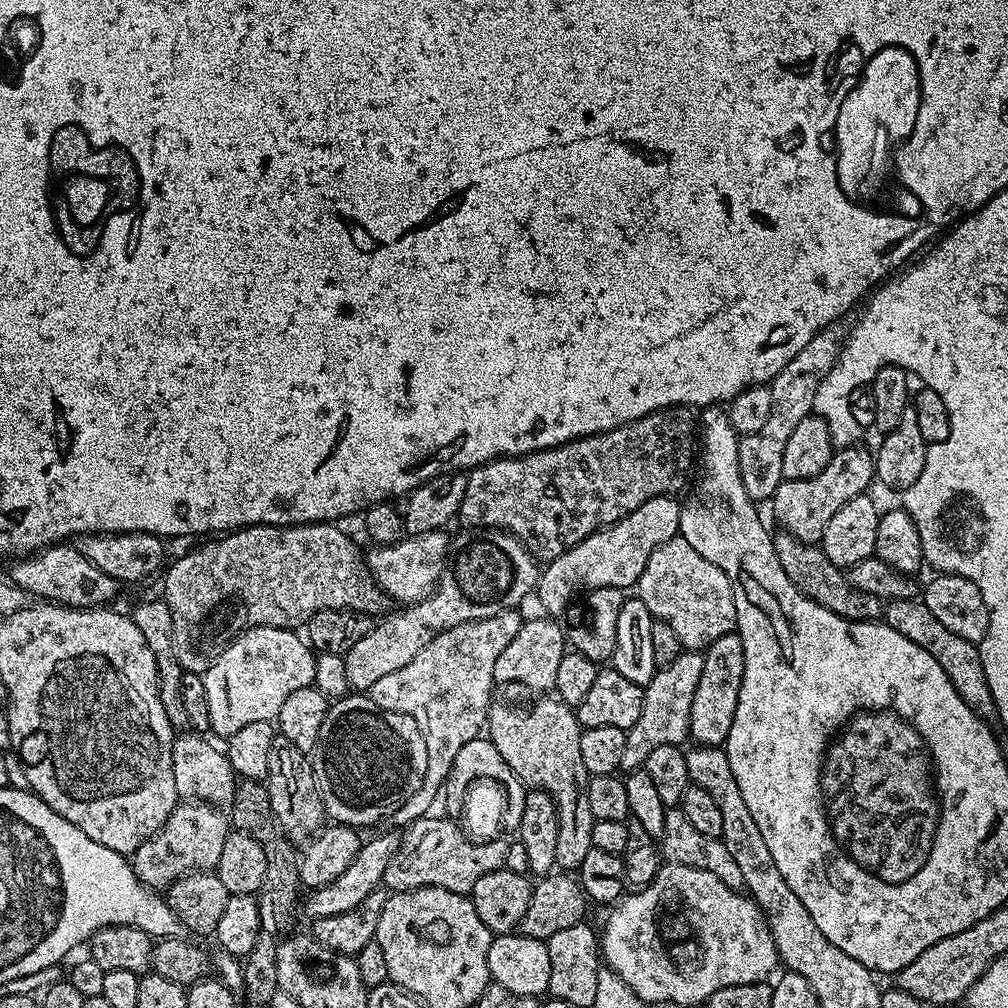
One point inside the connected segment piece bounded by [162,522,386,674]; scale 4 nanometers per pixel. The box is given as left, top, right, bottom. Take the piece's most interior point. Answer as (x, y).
(261, 576)

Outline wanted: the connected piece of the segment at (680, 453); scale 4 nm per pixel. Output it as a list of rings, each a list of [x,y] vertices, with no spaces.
[[[687,407],[659,408],[641,420],[623,424],[609,432],[581,436],[557,448],[489,460],[467,473],[466,494],[462,494],[458,513],[459,523],[464,523],[463,527],[468,530],[495,528],[508,532],[519,538],[537,561],[558,558],[600,528],[608,528],[626,518],[626,514],[638,510],[642,502],[679,493],[679,488],[689,483],[688,471],[692,468],[692,424],[694,428],[694,416]]]

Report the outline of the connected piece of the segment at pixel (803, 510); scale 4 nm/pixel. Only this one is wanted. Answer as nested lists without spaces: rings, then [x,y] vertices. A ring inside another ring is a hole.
[[[864,446],[841,447],[833,451],[832,461],[826,470],[822,470],[822,474],[814,474],[814,478],[781,480],[778,490],[774,490],[770,507],[783,531],[807,544],[819,545],[830,518],[834,518],[834,514],[838,514],[850,498],[865,495],[871,484],[874,484],[873,453],[867,452]]]

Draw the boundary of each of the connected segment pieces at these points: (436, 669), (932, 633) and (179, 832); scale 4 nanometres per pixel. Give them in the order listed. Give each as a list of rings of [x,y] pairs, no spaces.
[[[513,610],[494,614],[490,618],[471,620],[462,622],[458,626],[450,626],[450,630],[438,634],[438,638],[434,638],[429,644],[422,646],[422,650],[418,650],[418,654],[414,654],[413,660],[406,662],[406,666],[402,666],[402,670],[394,670],[394,674],[385,674],[381,680],[374,682],[374,686],[370,689],[370,695],[378,707],[387,712],[401,712],[414,718],[414,722],[418,722],[418,730],[422,730],[422,738],[426,738],[426,774],[422,786],[402,807],[394,810],[394,814],[390,818],[391,823],[407,826],[413,824],[415,820],[421,819],[425,814],[431,813],[428,811],[431,810],[432,803],[435,800],[437,803],[438,797],[441,795],[444,780],[450,774],[450,766],[454,766],[454,758],[457,756],[458,750],[462,750],[462,746],[466,746],[466,742],[477,739],[485,731],[488,722],[488,709],[494,703],[494,697],[492,697],[492,688],[494,689],[496,684],[494,662],[498,662],[498,654],[502,654],[502,650],[506,650],[506,646],[510,646],[514,634],[518,634],[522,623],[520,614],[519,611]]]
[[[919,599],[887,601],[882,620],[888,627],[898,630],[898,634],[910,638],[914,646],[922,646],[922,650],[931,654],[934,662],[938,662],[938,666],[946,670],[946,678],[950,678],[954,690],[958,690],[966,706],[970,706],[985,718],[997,715],[996,703],[990,694],[986,670],[982,666],[980,649],[977,645],[966,642],[966,638],[958,638],[958,634],[954,634],[951,630],[946,630],[946,626],[942,626],[942,622],[938,622],[938,618],[934,618],[934,614],[930,614],[928,607]]]
[[[184,802],[175,808],[164,825],[149,840],[144,840],[136,852],[131,853],[130,863],[141,884],[153,890],[166,890],[172,881],[189,872],[211,872],[216,869],[218,858],[222,858],[222,846],[230,831],[229,817],[220,812],[223,811],[219,807],[203,802]]]

